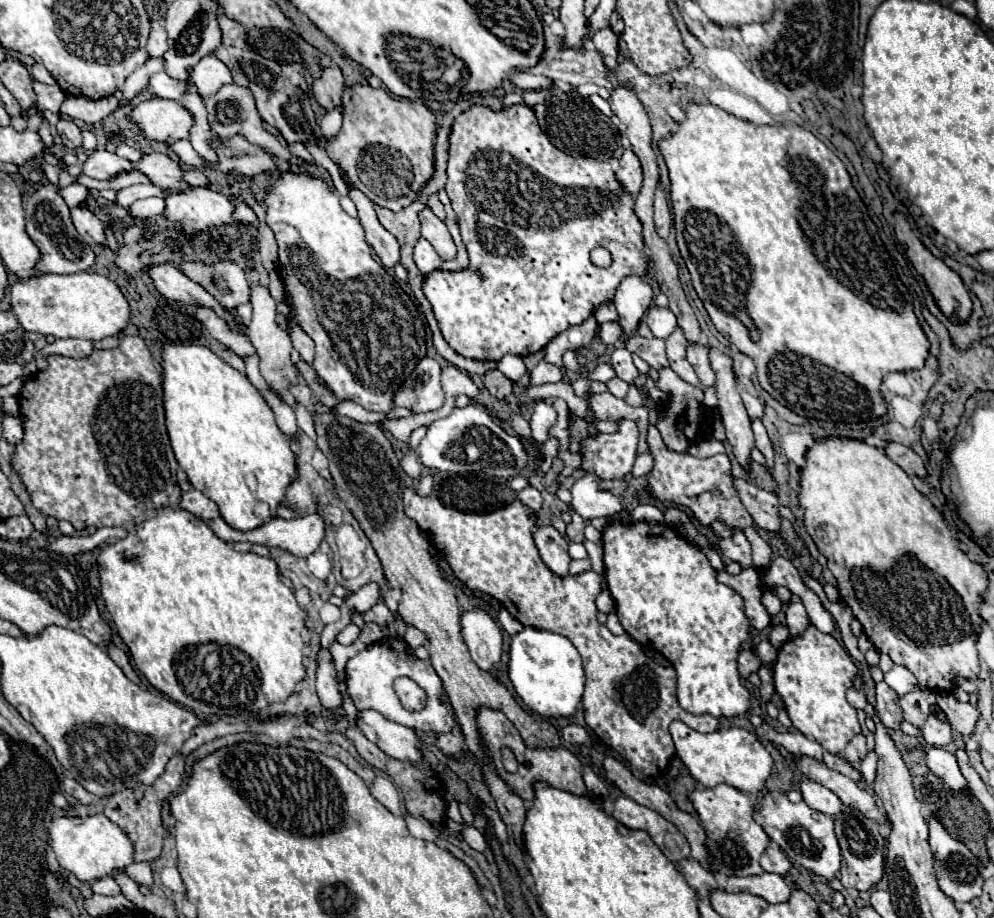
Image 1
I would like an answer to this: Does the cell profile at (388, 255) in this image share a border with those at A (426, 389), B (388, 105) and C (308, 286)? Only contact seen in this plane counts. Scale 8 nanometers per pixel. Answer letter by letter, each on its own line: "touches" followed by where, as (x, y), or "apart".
A: apart
B: touches (364, 194)
C: touches (369, 243)

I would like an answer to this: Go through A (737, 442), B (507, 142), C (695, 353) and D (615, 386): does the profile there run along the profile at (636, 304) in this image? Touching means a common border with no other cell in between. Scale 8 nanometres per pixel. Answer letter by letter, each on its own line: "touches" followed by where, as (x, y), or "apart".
A: apart
B: touches (622, 280)
C: apart
D: apart

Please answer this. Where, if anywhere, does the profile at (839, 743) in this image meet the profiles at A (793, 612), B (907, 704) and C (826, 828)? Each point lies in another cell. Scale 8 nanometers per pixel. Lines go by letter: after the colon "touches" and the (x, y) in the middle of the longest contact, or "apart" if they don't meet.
A: touches (801, 632)
B: apart
C: apart

